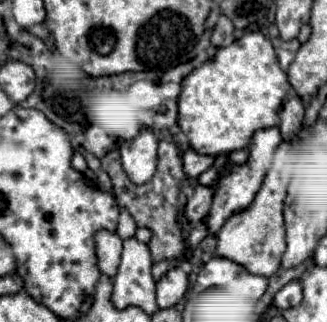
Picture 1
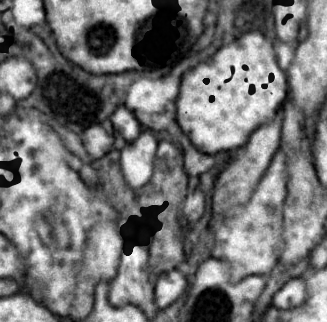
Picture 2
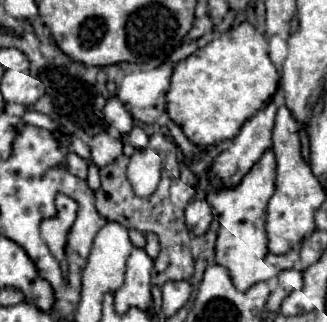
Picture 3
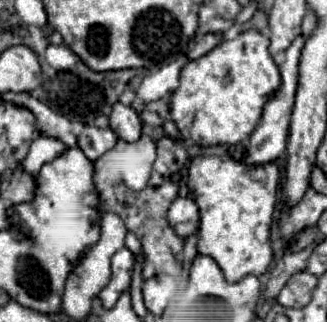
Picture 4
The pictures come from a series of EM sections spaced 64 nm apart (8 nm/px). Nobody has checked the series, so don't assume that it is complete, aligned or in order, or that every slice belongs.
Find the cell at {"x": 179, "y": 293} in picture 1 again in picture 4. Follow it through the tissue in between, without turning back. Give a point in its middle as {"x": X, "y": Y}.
{"x": 159, "y": 291}

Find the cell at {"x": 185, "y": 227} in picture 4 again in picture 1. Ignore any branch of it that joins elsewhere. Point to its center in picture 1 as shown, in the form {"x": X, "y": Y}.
{"x": 198, "y": 205}

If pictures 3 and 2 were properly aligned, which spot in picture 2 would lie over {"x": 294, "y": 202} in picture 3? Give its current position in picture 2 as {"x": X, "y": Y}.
{"x": 302, "y": 209}

